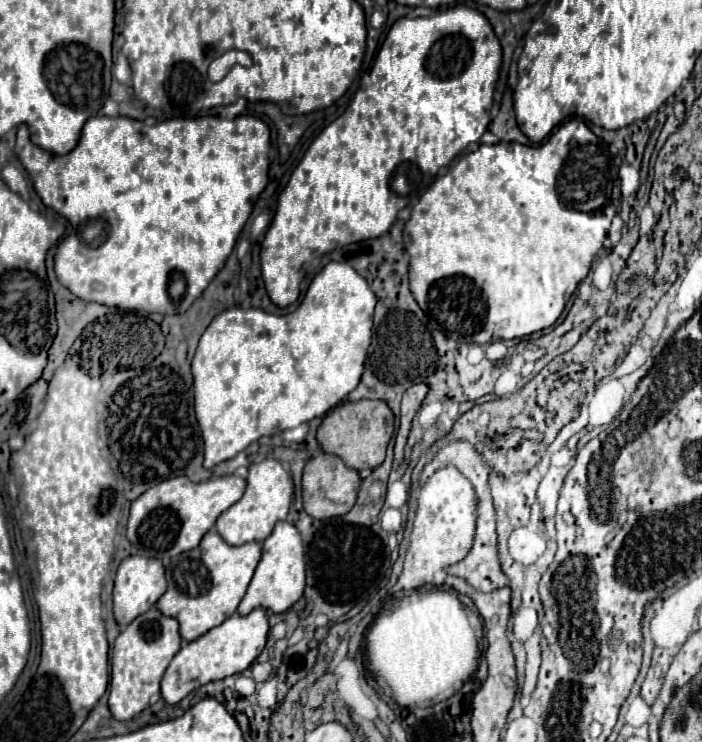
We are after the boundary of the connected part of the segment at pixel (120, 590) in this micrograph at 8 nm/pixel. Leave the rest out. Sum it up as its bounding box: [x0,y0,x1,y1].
[113,554,167,628]

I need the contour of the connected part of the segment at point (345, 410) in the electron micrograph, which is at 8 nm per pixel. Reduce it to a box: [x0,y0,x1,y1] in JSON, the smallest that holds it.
[317,400,393,468]

